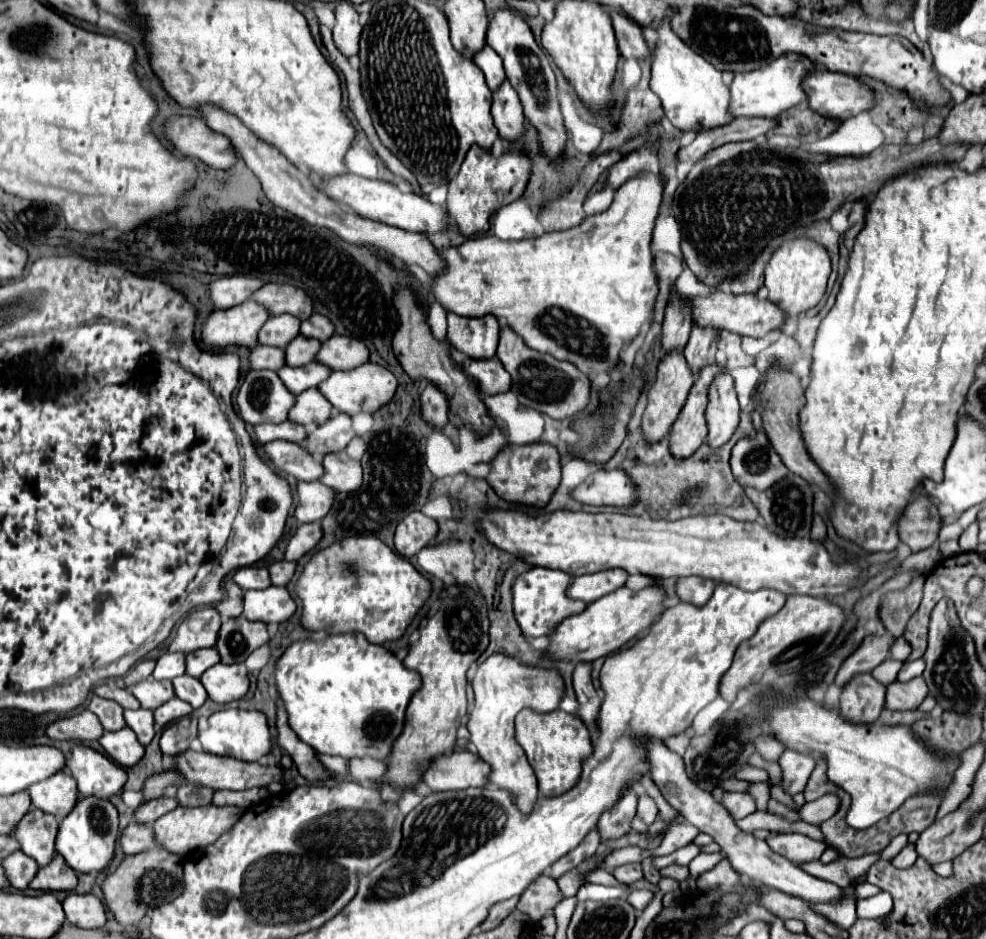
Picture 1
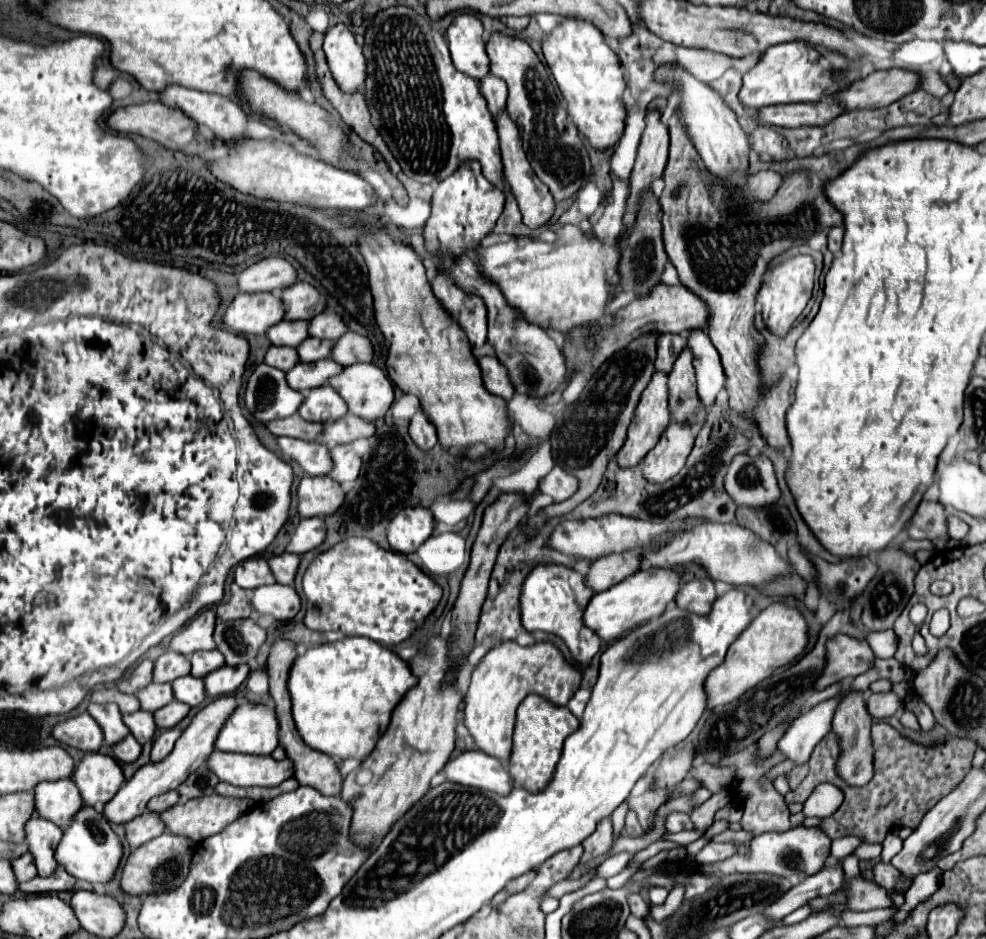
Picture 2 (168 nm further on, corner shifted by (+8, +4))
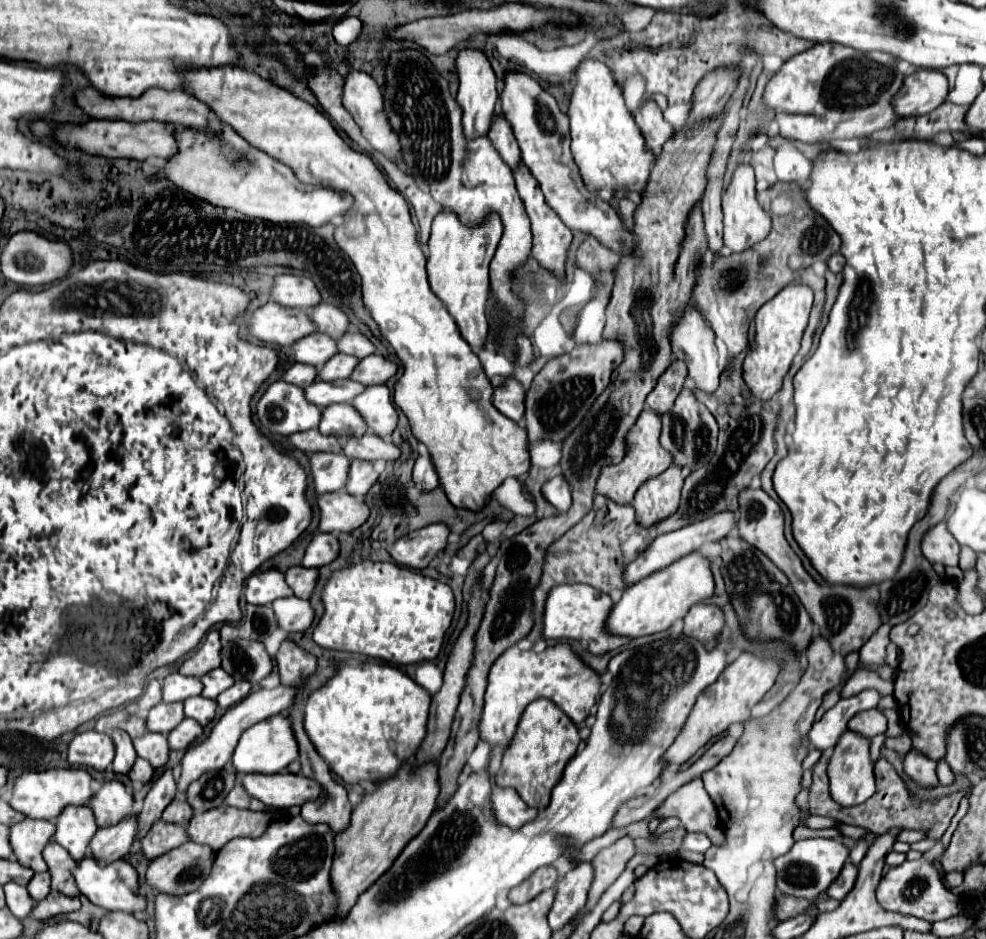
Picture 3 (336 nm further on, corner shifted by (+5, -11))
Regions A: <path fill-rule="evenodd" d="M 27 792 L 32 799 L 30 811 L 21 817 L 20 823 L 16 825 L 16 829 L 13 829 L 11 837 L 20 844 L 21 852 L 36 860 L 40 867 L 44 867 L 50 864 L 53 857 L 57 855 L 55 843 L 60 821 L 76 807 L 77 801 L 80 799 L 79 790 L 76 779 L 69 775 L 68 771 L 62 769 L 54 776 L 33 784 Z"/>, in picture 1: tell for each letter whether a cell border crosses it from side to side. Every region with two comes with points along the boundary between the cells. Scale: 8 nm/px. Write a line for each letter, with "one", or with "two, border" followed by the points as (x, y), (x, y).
A: two, border (32, 805), (42, 811), (51, 813), (60, 820)

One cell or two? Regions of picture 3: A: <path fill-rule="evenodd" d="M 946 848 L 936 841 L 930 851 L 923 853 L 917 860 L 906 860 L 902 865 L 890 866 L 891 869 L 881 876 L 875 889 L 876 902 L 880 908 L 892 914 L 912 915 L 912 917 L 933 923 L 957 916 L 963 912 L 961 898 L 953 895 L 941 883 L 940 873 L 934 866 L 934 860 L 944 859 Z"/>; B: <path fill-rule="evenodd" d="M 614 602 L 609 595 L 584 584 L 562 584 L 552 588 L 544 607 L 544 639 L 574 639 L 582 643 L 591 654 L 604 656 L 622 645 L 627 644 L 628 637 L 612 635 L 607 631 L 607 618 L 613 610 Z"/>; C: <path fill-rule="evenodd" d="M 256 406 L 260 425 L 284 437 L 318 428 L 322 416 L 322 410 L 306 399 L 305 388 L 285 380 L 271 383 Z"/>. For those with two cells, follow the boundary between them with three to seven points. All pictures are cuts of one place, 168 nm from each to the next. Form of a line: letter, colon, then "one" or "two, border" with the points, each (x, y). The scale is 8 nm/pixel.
A: one
B: one
C: one

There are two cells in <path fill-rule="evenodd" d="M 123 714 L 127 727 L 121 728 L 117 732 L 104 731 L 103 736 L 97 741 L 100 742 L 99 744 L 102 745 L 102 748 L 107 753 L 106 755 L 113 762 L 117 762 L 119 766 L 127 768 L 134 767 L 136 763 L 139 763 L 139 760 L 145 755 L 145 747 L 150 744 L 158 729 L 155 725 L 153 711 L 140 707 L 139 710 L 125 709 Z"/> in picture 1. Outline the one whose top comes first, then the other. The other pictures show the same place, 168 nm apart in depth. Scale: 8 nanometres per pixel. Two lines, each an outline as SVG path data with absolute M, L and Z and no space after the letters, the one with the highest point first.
M140 707L139 710L125 709L123 714L127 727L136 733L140 744L148 746L158 730L153 711Z
M129 727L121 728L117 732L104 731L103 736L97 741L113 762L125 768L134 767L145 755L145 747Z

